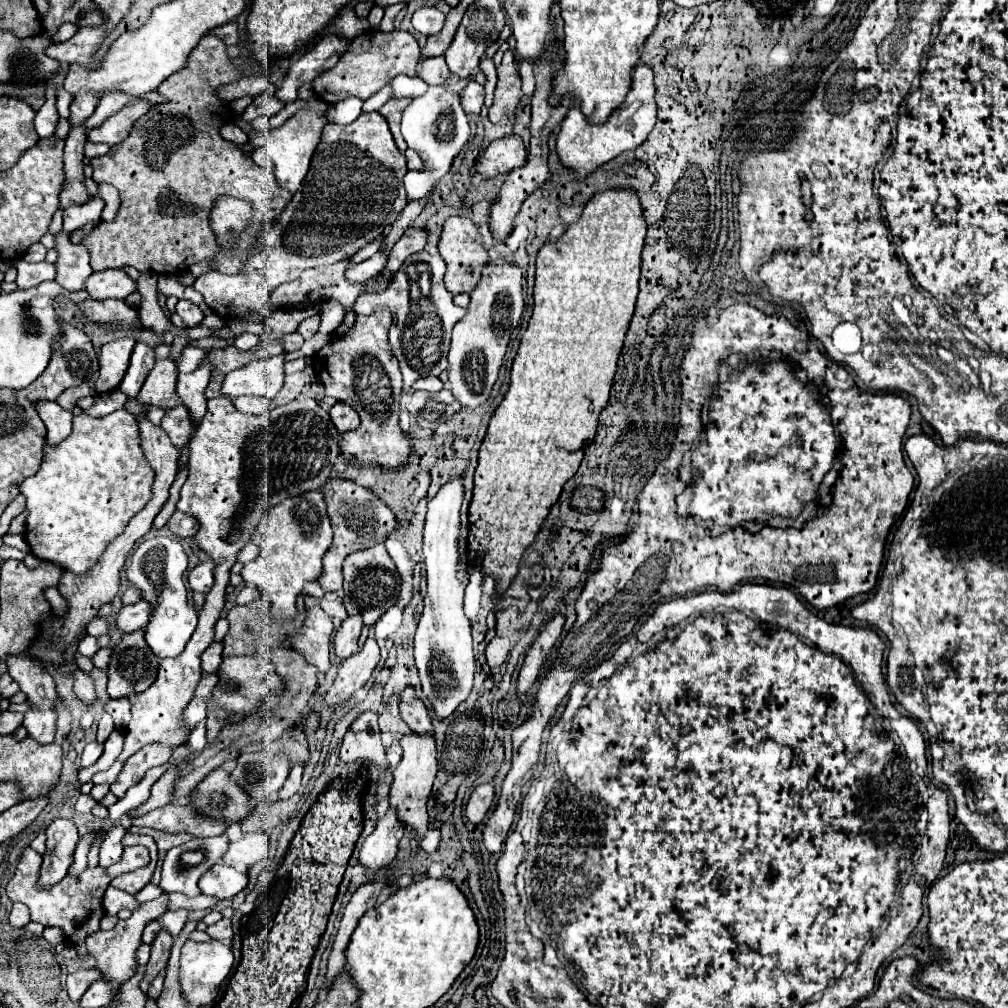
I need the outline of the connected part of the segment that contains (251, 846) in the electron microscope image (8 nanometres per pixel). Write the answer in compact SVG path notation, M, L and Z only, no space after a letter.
M252 832L238 842L230 842L222 862L240 872L246 872L252 864L266 860L268 852L270 852L270 836L266 832Z

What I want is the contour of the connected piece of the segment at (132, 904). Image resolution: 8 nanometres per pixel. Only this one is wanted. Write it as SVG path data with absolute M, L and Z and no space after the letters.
M109 886L105 891L102 902L105 913L112 916L117 915L121 909L134 911L140 905L135 900L134 895L118 890L112 886Z

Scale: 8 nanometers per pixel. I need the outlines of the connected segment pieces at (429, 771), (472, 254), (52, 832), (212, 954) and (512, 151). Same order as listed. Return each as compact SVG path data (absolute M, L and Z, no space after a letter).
M432 734L428 736L402 736L400 740L404 754L402 754L402 762L398 764L398 768L394 770L394 780L392 780L392 788L390 788L390 804L398 810L398 818L412 826L418 834L424 834L428 830L428 798L432 792L432 782L434 776L438 772L438 758L436 758L436 740Z
M448 216L440 234L438 250L446 262L446 276L444 276L446 288L452 294L472 292L472 288L476 286L476 280L480 280L480 272L484 270L484 264L488 264L490 260L490 254L482 244L482 234L478 226L464 216Z
M62 818L54 820L46 828L46 836L48 836L46 842L48 850L44 854L44 864L40 868L38 888L50 888L68 874L68 866L72 862L72 854L80 838L74 822Z
M188 940L182 946L182 956L180 956L180 984L182 984L182 992L184 998L188 1000L190 1006L204 1006L210 1004L216 994L220 984L226 980L226 976L232 970L232 950L228 946L224 946L222 942L192 942Z
M508 134L500 140L494 140L486 148L482 160L476 162L476 172L484 178L494 178L498 174L522 168L526 164L526 156L528 152L522 138L518 134Z

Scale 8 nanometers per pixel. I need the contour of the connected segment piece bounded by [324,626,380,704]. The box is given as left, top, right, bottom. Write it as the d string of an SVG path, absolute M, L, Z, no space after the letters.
M370 626L368 630L370 630L370 634L368 634L366 644L356 652L356 656L350 656L348 660L342 662L334 684L330 686L328 694L324 696L326 704L340 704L340 702L350 700L352 694L366 684L372 670L376 668L376 664L380 660L380 648L378 648L378 642L374 636L374 626Z

